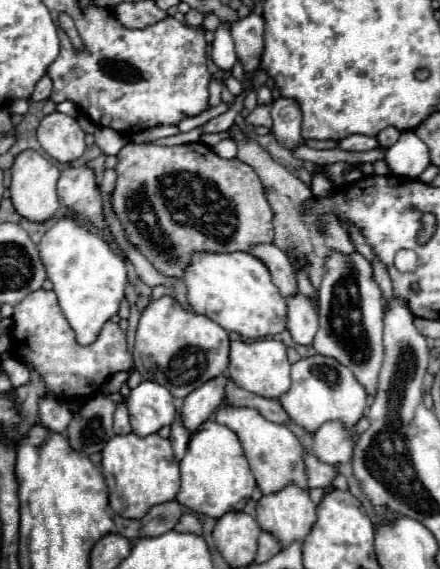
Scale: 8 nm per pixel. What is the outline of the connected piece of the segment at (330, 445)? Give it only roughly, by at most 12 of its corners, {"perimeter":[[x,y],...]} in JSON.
{"perimeter":[[324,423],[312,451],[322,463],[352,459],[352,431]]}

